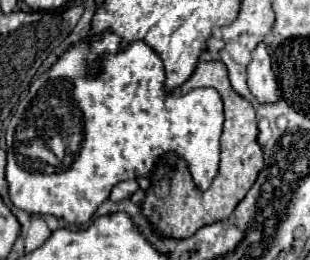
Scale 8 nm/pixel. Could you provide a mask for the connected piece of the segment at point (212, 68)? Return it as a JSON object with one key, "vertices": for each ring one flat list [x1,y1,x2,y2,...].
{"vertices":[[223,61,199,63,195,73,181,87,181,93,187,93,189,87,215,87,221,93,225,120,220,139,219,171,211,187,207,191,201,191,191,183,191,173,183,157,179,157,177,153,165,153,157,159,151,171,151,187,147,189,143,213,149,217,155,229,167,237,191,237,199,227,229,217,237,203,251,189,253,181,257,179,257,173,263,167,263,149,257,141,255,109,247,99,233,91]]}

